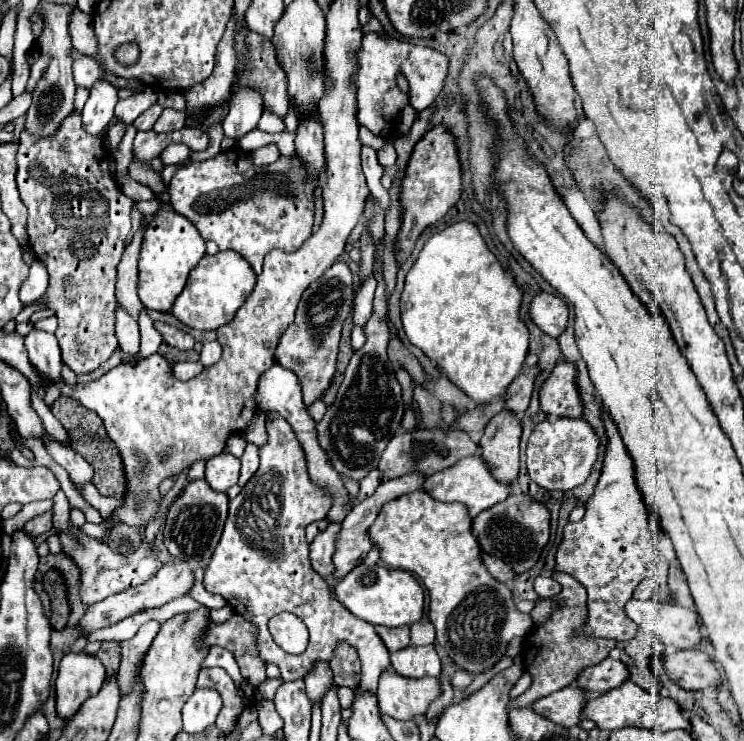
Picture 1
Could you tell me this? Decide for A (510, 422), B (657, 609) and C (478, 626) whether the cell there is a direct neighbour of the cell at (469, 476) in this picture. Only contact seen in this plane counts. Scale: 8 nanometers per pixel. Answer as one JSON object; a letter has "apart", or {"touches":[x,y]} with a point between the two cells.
{"A":{"touches":[497,479]},"B":"apart","C":{"touches":[448,502]}}

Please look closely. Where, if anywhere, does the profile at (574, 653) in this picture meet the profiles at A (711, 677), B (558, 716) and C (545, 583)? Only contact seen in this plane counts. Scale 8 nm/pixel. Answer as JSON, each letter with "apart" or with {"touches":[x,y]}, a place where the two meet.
{"A":"apart","B":{"touches":[550,693]},"C":{"touches":[559,584]}}

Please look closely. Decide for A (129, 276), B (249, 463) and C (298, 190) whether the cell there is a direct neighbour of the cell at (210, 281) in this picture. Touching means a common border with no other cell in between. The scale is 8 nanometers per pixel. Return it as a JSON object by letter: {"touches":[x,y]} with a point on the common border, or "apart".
{"A":"apart","B":"apart","C":{"touches":[242,257]}}

